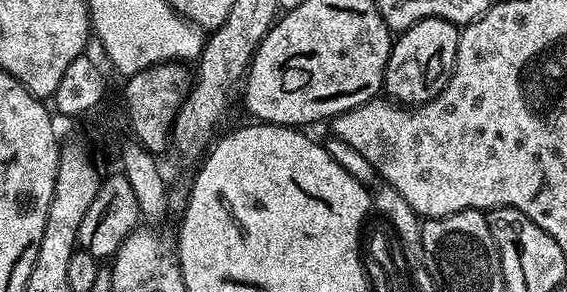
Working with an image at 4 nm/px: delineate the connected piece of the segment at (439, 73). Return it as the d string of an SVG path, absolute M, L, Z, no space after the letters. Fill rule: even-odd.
M425 17L422 21L416 21L394 40L385 68L384 92L405 107L426 105L436 99L453 74L460 38L458 26L442 17Z

